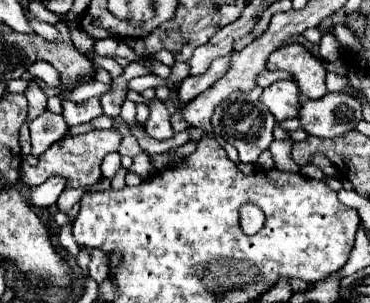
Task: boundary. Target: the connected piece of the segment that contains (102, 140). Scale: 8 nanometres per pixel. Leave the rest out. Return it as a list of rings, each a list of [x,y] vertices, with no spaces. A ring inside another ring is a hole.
[[[107,129],[107,131],[91,131],[85,135],[77,137],[65,137],[57,143],[53,143],[45,153],[39,155],[39,163],[35,167],[23,163],[21,165],[21,181],[35,185],[43,183],[49,177],[63,177],[73,183],[73,189],[85,189],[93,187],[95,183],[101,181],[101,161],[107,153],[117,151],[121,145],[121,133],[117,129]]]

